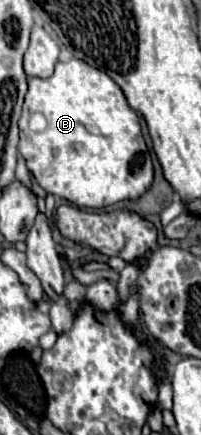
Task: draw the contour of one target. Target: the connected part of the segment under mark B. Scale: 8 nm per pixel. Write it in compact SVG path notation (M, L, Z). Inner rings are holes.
M79 59L59 61L49 79L31 79L19 119L19 153L27 161L27 169L37 183L55 197L67 199L77 207L103 209L119 201L139 199L153 183L153 161L147 151L137 113L129 107L119 85L97 67ZM31 113L41 117L33 119Z

